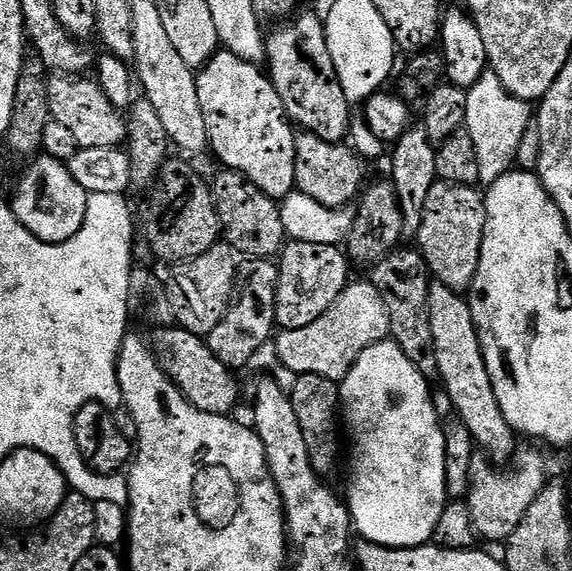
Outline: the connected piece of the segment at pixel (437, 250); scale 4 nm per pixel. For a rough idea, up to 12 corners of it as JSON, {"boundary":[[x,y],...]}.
{"boundary":[[434,182],[415,239],[430,275],[473,284],[485,233],[476,187]]}

